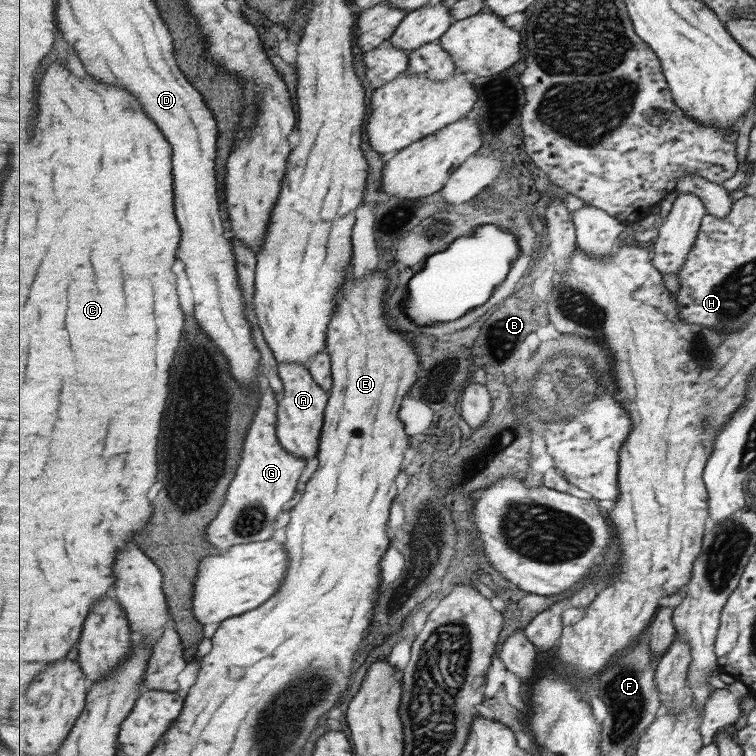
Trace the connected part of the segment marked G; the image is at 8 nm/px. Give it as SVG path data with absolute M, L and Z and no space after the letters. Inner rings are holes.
M268 387L260 398L259 408L247 432L244 452L233 484L228 488L225 504L209 526L209 539L225 552L238 544L269 540L287 519L286 509L299 501L303 493L301 478L307 468L305 458L289 454L278 436L277 410L279 397Z

